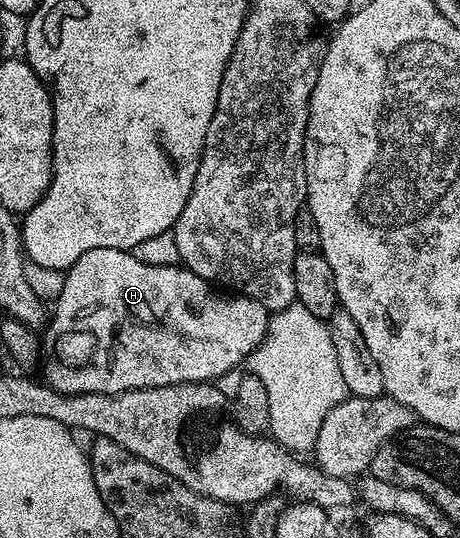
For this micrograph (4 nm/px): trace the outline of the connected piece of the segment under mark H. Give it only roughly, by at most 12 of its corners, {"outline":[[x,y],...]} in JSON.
{"outline":[[99,247],[64,274],[44,384],[213,383],[270,312]]}

